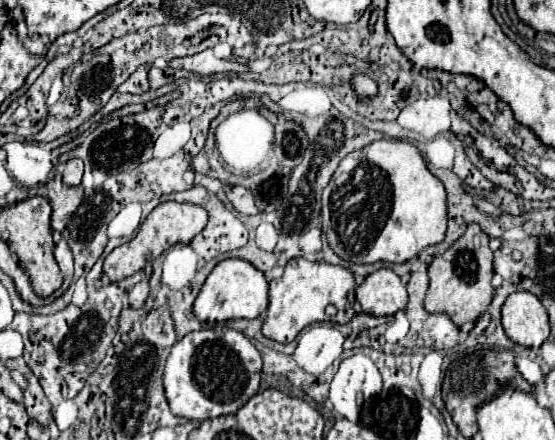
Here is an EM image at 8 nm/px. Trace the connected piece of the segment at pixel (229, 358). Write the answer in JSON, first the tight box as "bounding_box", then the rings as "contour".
{"bounding_box":[164,326,262,420],"contour":[[[214,326],[186,334],[172,346],[164,370],[166,400],[174,416],[186,420],[208,420],[222,414],[236,414],[260,384],[262,358],[256,346],[228,326]]]}

